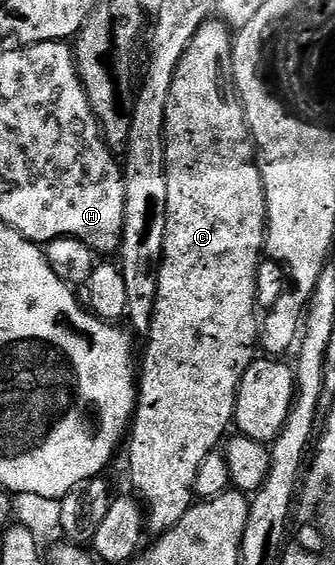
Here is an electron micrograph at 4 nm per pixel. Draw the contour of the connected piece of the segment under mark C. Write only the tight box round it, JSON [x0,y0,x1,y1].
[128,19,266,535]

